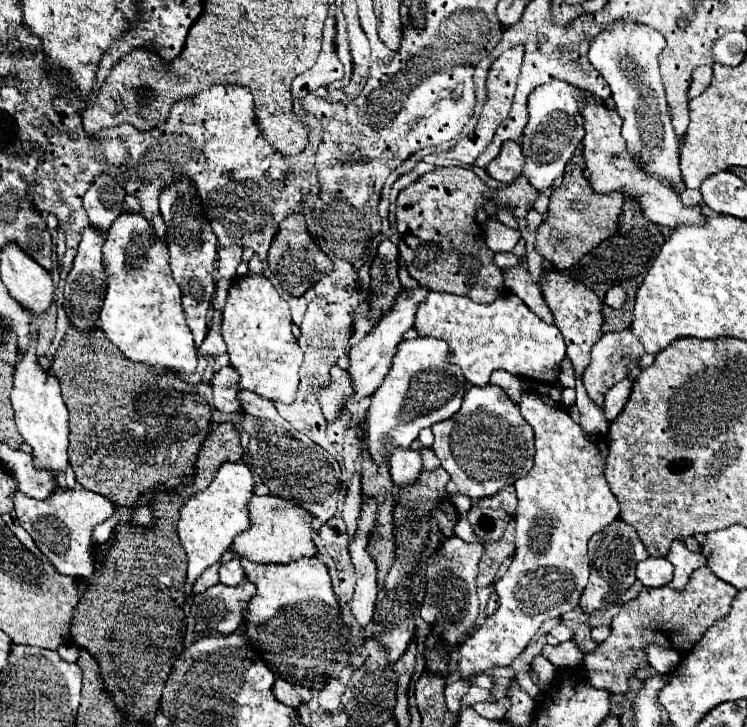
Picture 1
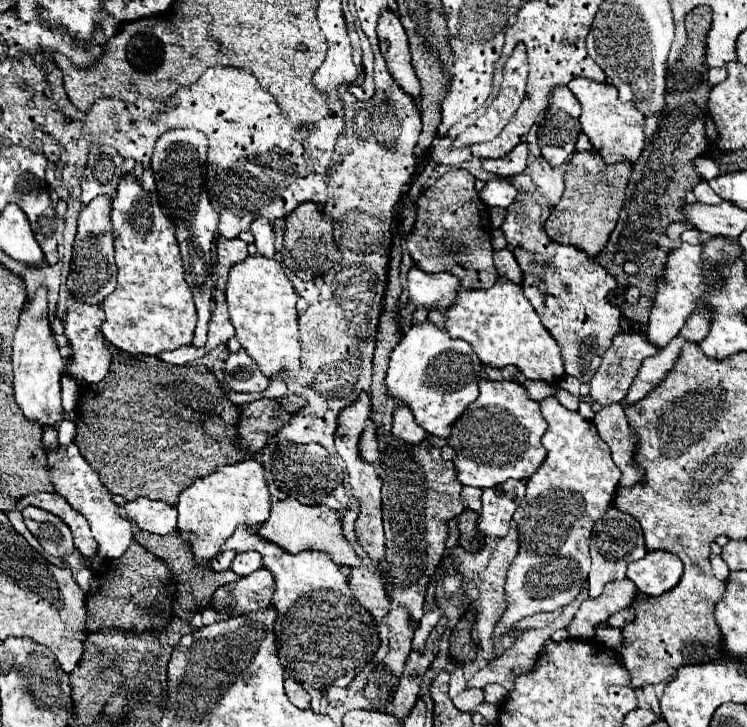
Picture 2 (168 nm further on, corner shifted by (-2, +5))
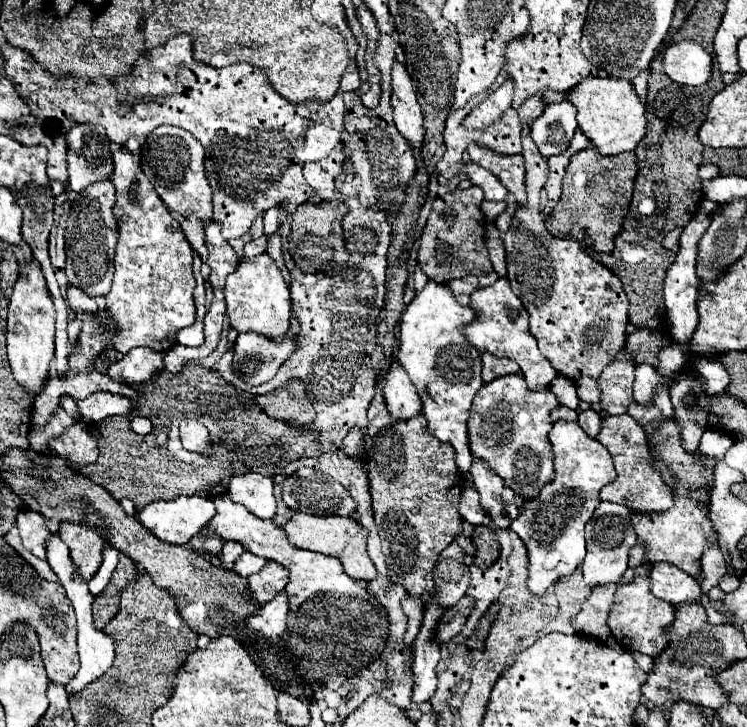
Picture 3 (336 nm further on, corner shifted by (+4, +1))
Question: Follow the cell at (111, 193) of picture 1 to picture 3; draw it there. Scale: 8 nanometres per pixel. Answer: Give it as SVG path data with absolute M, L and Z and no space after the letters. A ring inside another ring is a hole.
M98 123L74 125L66 135L66 167L68 167L68 187L74 193L86 189L86 185L110 177L112 173L112 151L106 137L106 129Z

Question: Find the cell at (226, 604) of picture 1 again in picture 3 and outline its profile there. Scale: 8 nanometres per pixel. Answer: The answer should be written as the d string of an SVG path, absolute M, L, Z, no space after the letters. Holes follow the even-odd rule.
M268 561L260 573L248 577L248 585L256 603L262 605L266 601L272 601L288 585L288 569L276 561Z

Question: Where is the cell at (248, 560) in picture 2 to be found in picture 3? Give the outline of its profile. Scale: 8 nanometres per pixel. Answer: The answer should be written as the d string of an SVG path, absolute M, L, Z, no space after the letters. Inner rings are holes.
M244 551L244 553L236 559L236 563L234 563L234 571L236 571L238 575L242 575L242 577L250 577L252 573L258 573L266 563L268 563L268 559L258 557L258 555L250 553L250 551Z

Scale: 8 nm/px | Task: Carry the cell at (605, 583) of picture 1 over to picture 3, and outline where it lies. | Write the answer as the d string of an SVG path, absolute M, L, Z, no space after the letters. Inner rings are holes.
M602 501L594 517L586 523L586 559L582 563L584 581L594 585L616 583L628 569L628 551L636 545L636 531L630 519L630 511L618 503Z

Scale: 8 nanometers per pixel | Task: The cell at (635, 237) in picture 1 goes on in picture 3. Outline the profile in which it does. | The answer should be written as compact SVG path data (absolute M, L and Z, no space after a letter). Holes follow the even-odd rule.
M650 69L648 97L646 97L646 135L636 147L638 177L634 183L634 197L624 221L622 233L616 237L612 253L592 253L596 261L610 267L612 273L622 281L630 301L630 323L640 329L656 329L666 319L662 283L668 267L674 263L676 253L662 245L668 231L688 225L700 203L704 201L702 179L698 175L700 159L702 165L702 143L698 141L698 129L708 117L708 105L716 93L726 85L722 83L720 71L698 89L682 89L674 85L662 69Z

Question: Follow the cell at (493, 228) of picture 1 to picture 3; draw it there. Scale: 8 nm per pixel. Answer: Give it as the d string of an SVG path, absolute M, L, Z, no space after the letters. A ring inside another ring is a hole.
M542 93L530 97L520 109L522 125L522 155L526 159L526 207L518 205L514 221L504 235L508 281L512 291L520 297L530 313L530 329L542 353L552 361L554 369L568 377L582 375L600 377L604 367L614 361L626 343L628 327L628 299L620 279L602 263L592 259L578 241L556 239L548 233L540 215L540 189L548 179L548 165L530 137L530 125L546 109Z

